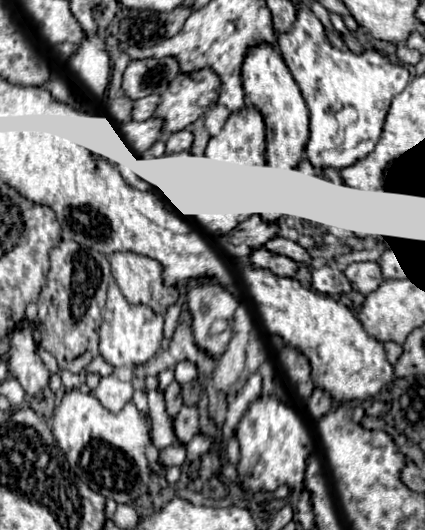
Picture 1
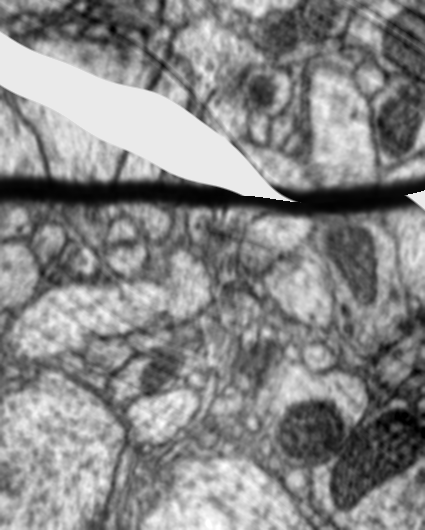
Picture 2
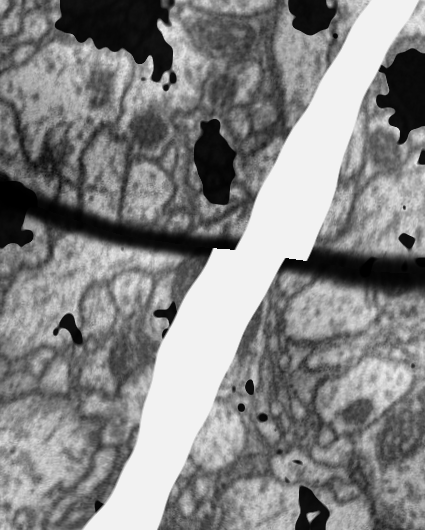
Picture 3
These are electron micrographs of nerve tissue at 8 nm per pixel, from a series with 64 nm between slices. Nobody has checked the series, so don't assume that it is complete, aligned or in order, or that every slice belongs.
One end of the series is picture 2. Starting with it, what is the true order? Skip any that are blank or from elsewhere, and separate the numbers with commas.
2, 1, 3

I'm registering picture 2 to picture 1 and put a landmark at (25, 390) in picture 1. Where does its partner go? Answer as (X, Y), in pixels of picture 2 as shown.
(404, 379)

